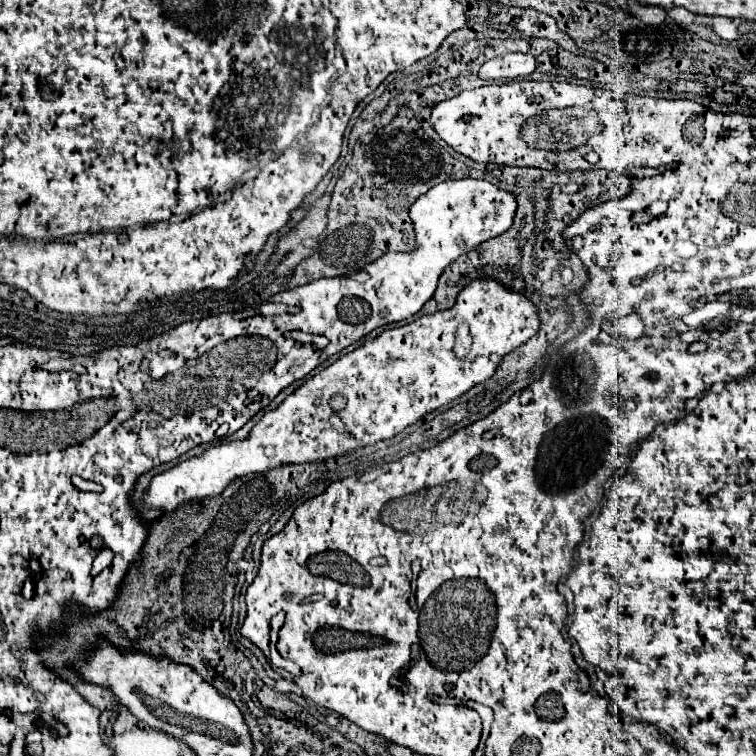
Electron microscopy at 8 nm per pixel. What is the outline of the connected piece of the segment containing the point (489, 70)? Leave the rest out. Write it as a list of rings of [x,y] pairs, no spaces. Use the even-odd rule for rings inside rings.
[[[505,54],[485,62],[479,70],[481,80],[513,80],[517,76],[529,76],[537,70],[537,60],[533,54]]]

